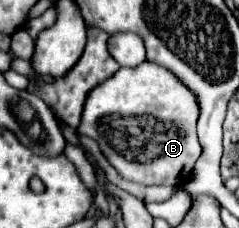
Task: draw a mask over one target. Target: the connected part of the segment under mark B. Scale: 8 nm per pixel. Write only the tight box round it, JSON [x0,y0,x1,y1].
[77,62,201,186]

